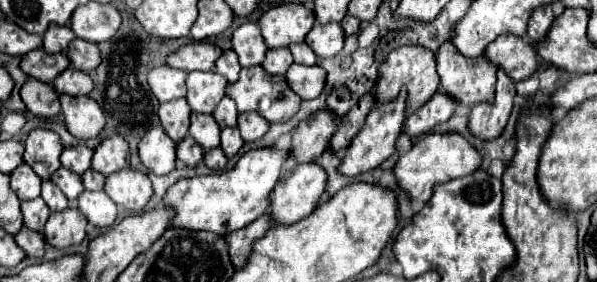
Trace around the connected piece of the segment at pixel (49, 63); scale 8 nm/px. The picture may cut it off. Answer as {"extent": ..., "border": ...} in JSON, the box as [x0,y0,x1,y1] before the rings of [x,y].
{"extent":[21,49,69,83],"border":[[[33,49],[31,53],[23,55],[21,69],[27,77],[41,79],[43,83],[51,83],[61,71],[69,67],[69,59],[63,53],[49,55],[43,49]]]}

